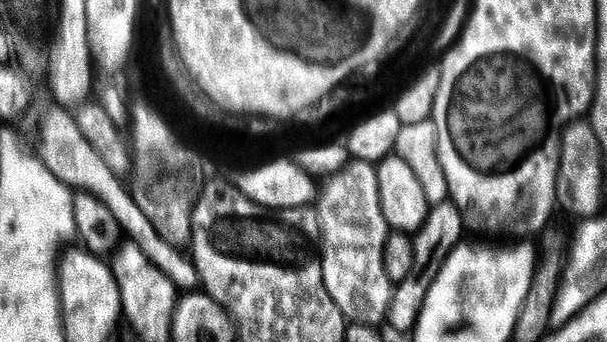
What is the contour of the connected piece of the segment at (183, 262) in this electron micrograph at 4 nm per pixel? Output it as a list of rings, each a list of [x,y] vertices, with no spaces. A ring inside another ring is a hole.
[[[65,107],[54,108],[47,110],[41,117],[39,156],[45,162],[47,171],[51,171],[51,175],[55,175],[55,179],[59,179],[63,184],[69,186],[70,190],[90,193],[95,195],[95,199],[107,203],[107,211],[111,211],[111,215],[115,215],[118,230],[122,234],[126,233],[124,236],[133,241],[135,247],[139,247],[139,251],[143,251],[143,255],[147,255],[147,259],[151,259],[151,263],[155,263],[155,267],[159,267],[159,271],[163,271],[163,275],[167,275],[167,279],[177,290],[196,290],[201,285],[201,276],[197,274],[192,260],[186,254],[184,257],[177,250],[178,246],[174,242],[163,239],[159,235],[159,231],[155,231],[155,223],[151,223],[151,219],[147,219],[147,215],[143,215],[143,210],[139,207],[139,203],[135,203],[126,182],[111,171],[110,167],[103,163],[103,158],[95,147],[87,139],[83,139],[83,133],[79,131],[74,114],[68,113],[70,110]]]

